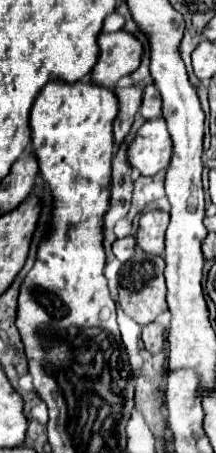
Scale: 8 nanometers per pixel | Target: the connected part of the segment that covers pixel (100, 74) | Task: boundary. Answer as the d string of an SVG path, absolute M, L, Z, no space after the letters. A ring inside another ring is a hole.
M124 29L102 33L98 45L100 57L92 69L92 81L106 87L114 87L120 77L134 73L144 53L142 41Z

